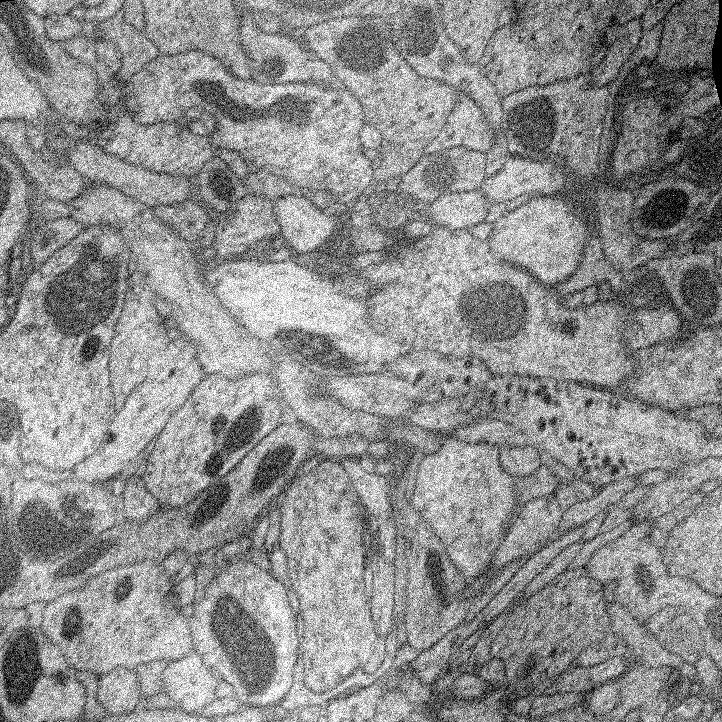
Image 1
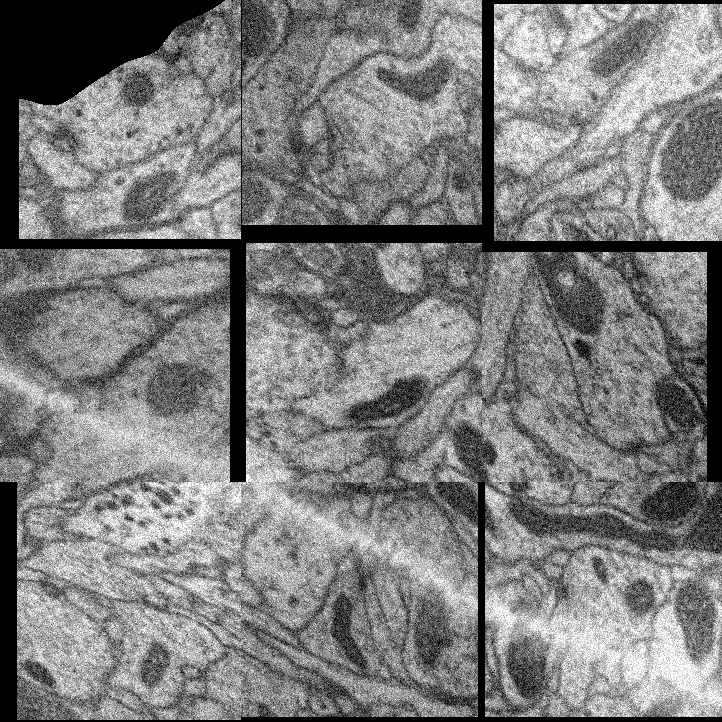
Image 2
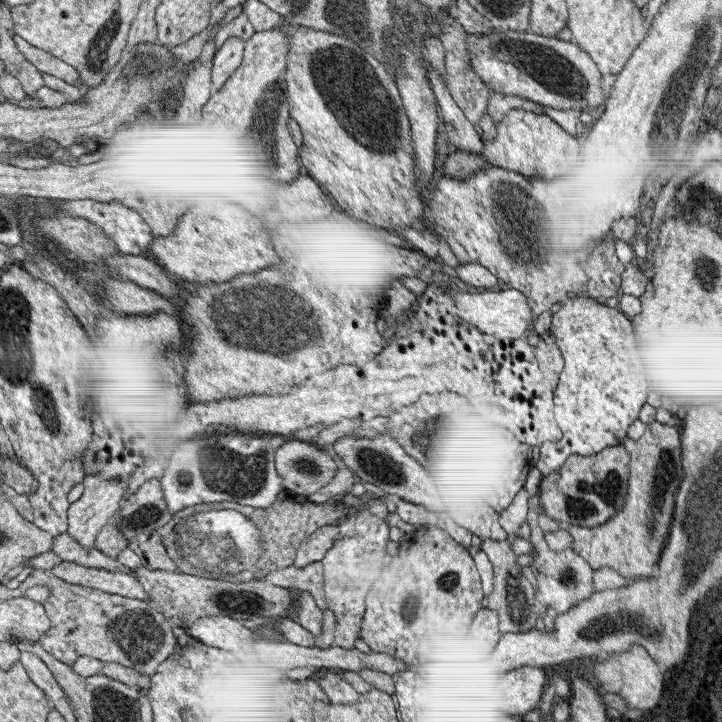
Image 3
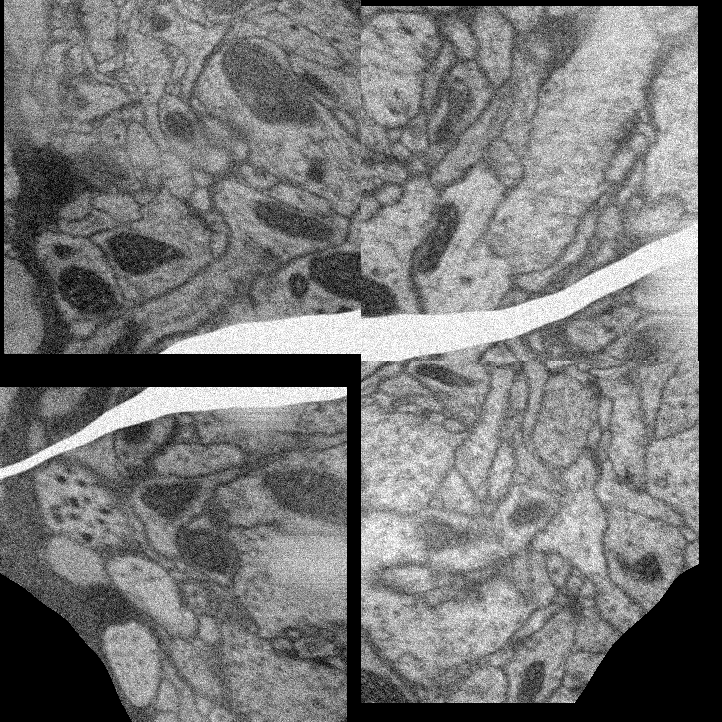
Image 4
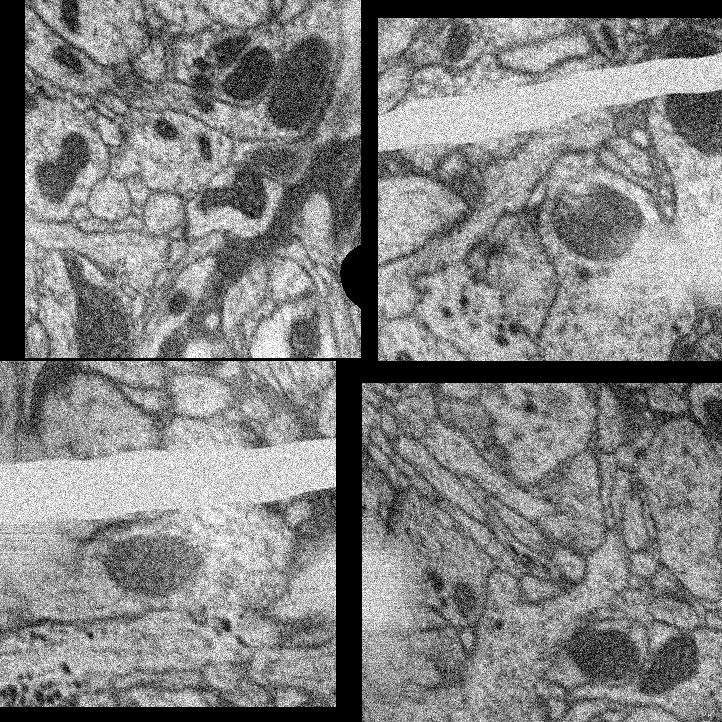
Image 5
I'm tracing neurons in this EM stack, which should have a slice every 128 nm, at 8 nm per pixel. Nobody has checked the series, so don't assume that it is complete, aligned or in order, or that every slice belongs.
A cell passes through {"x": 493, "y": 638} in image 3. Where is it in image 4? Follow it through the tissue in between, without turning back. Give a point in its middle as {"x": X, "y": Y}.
{"x": 144, "y": 153}

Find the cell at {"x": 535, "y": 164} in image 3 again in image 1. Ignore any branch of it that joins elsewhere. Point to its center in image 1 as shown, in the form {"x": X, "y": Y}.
{"x": 169, "y": 148}

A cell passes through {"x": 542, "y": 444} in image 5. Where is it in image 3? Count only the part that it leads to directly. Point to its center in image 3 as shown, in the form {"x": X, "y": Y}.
{"x": 222, "y": 469}

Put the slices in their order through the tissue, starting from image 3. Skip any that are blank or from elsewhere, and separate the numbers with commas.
3, 5, 1, 2, 4

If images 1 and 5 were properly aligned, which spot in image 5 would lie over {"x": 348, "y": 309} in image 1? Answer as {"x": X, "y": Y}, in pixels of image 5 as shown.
{"x": 288, "y": 570}

